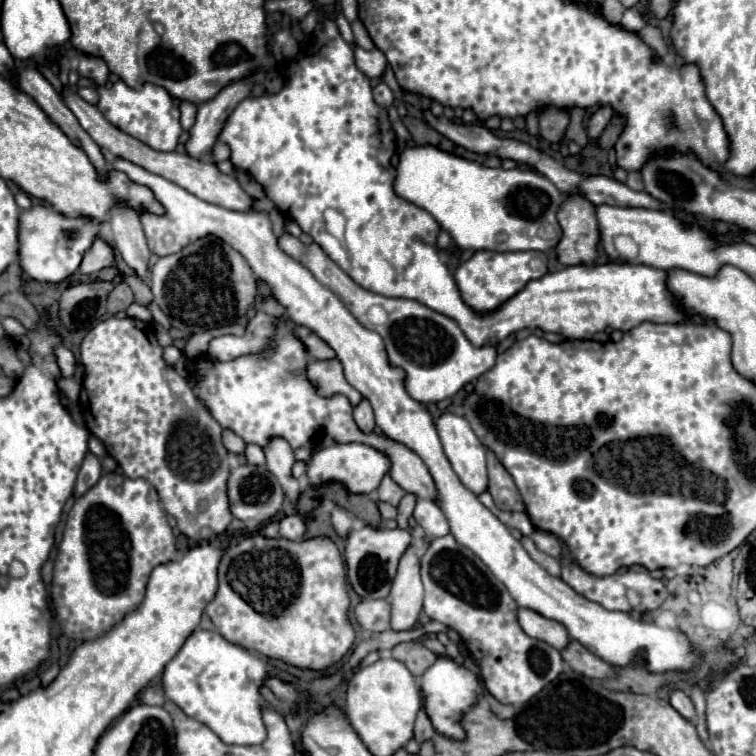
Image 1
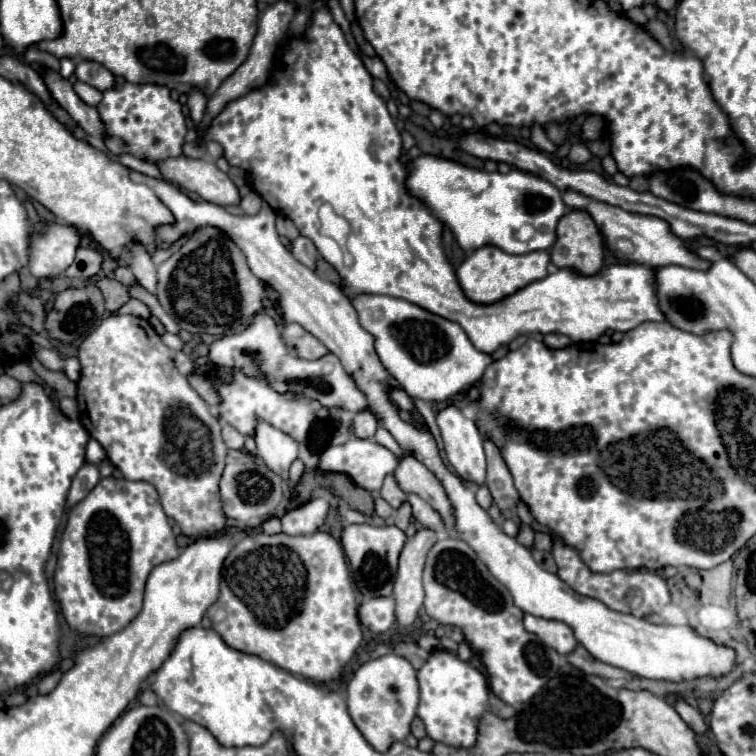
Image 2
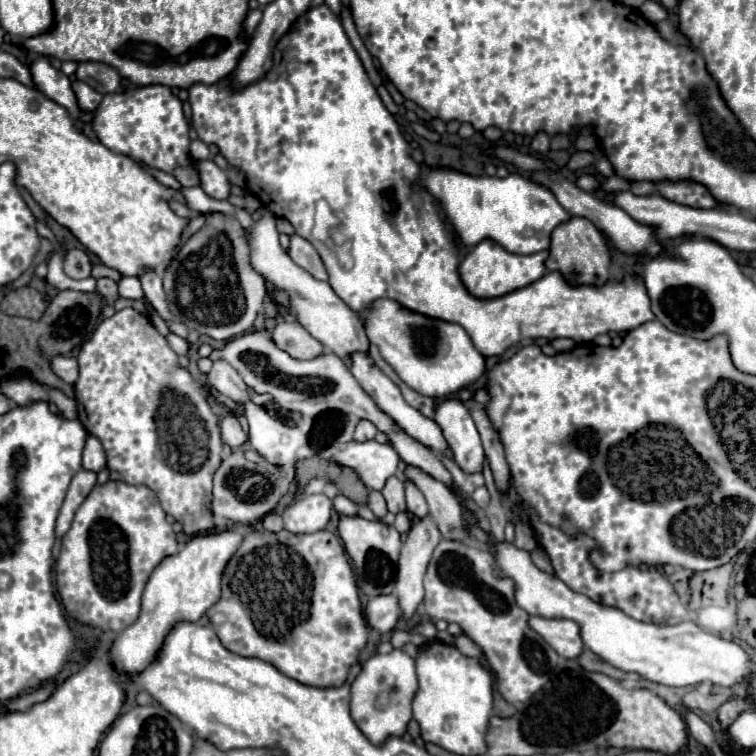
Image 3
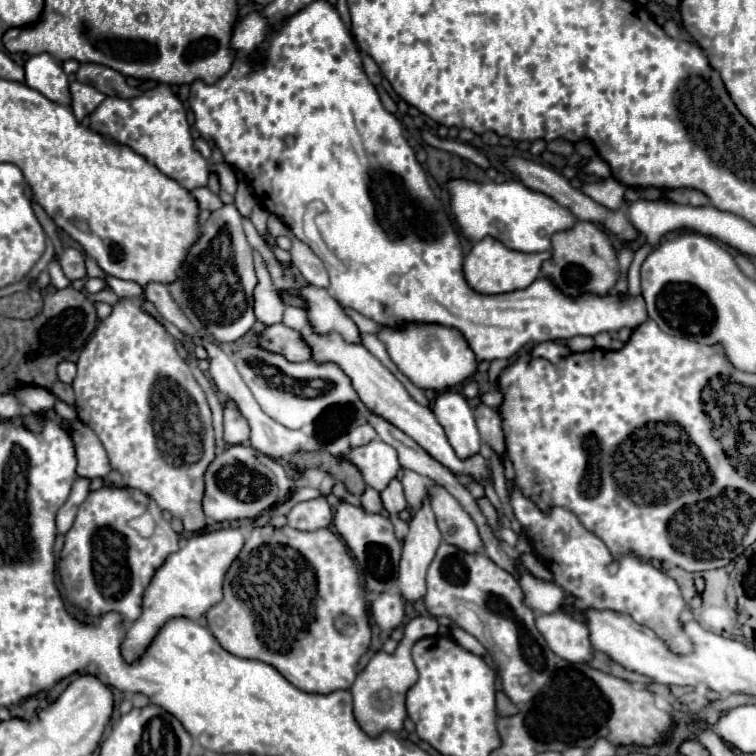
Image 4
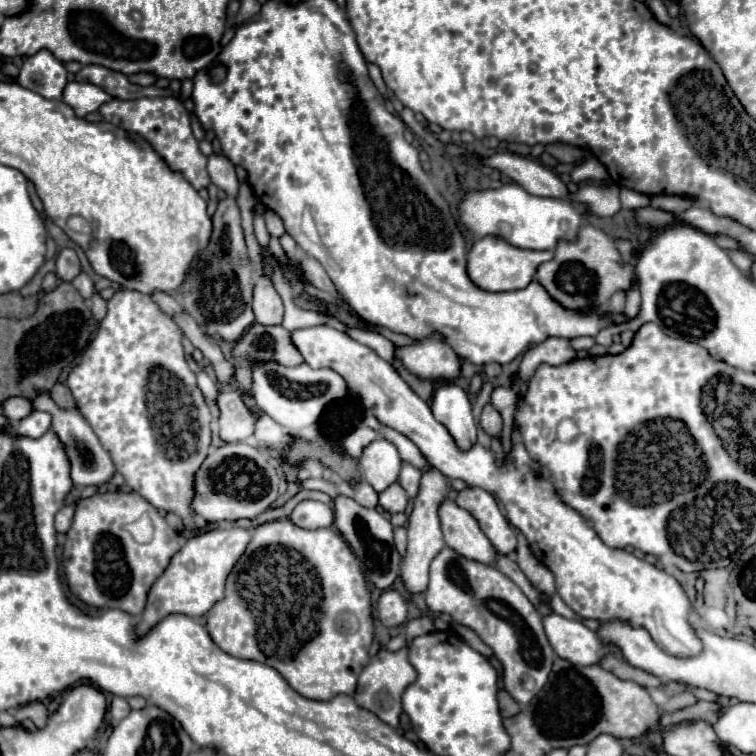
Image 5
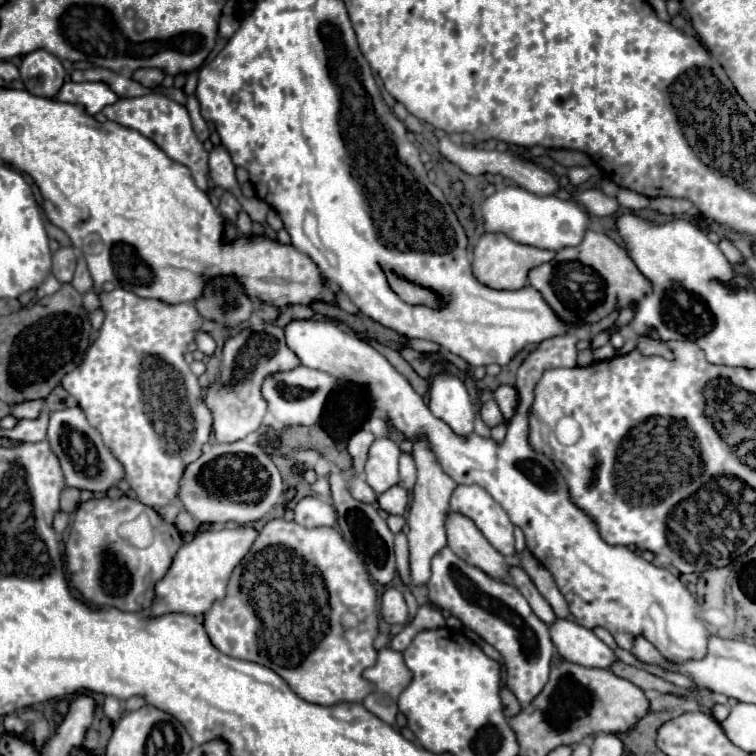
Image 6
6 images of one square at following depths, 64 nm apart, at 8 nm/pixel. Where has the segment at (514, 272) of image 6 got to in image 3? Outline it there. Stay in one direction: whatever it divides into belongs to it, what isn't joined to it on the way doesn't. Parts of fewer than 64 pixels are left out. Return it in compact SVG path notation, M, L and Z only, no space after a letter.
M486 238L480 244L476 244L472 248L472 252L462 260L460 278L472 296L496 298L496 296L504 296L508 292L514 292L518 288L524 288L524 286L536 282L538 278L542 278L546 274L546 268L544 268L546 258L548 258L546 250L536 252L536 254L528 254L528 256L512 254L512 252L504 250L500 244L496 244L494 240Z

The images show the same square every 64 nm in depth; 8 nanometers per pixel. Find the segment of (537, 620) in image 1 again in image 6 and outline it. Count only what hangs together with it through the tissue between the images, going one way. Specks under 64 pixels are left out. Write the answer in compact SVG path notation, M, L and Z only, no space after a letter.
M558 618L554 624L550 624L550 636L558 654L574 664L610 670L618 660L614 650L608 648L592 630L572 620Z

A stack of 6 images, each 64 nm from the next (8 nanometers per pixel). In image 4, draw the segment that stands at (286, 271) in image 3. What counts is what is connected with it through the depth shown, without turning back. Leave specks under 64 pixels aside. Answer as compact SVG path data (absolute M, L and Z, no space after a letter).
M306 286L300 290L308 302L308 316L314 332L338 332L348 342L360 342L356 324L344 314L340 304L324 288Z

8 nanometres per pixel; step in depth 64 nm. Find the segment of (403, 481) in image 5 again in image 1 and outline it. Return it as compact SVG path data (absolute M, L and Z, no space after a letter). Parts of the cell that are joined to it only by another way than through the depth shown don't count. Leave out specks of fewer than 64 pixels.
M416 500L416 508L414 508L414 518L416 522L424 528L424 532L430 538L438 538L438 536L446 536L450 532L450 526L446 522L444 512L440 510L438 504L434 504L432 500Z

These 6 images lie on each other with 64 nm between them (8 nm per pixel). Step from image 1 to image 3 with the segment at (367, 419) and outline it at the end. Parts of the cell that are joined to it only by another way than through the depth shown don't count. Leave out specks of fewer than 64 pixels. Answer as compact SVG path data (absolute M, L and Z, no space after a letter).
M360 420L358 426L356 426L356 430L354 430L354 440L356 440L356 442L374 440L376 434L378 434L378 430L376 430L376 426L374 426L372 422L368 422L368 420Z

